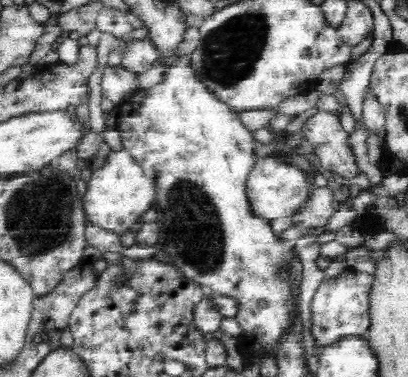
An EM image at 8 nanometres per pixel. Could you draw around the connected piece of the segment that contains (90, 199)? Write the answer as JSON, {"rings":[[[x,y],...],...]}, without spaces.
{"rings":[[[124,148],[120,152],[111,151],[101,163],[99,168],[92,171],[91,178],[87,182],[87,192],[81,202],[86,219],[100,228],[106,228],[120,235],[139,221],[143,213],[152,208],[155,184],[133,159],[129,150]]]}

